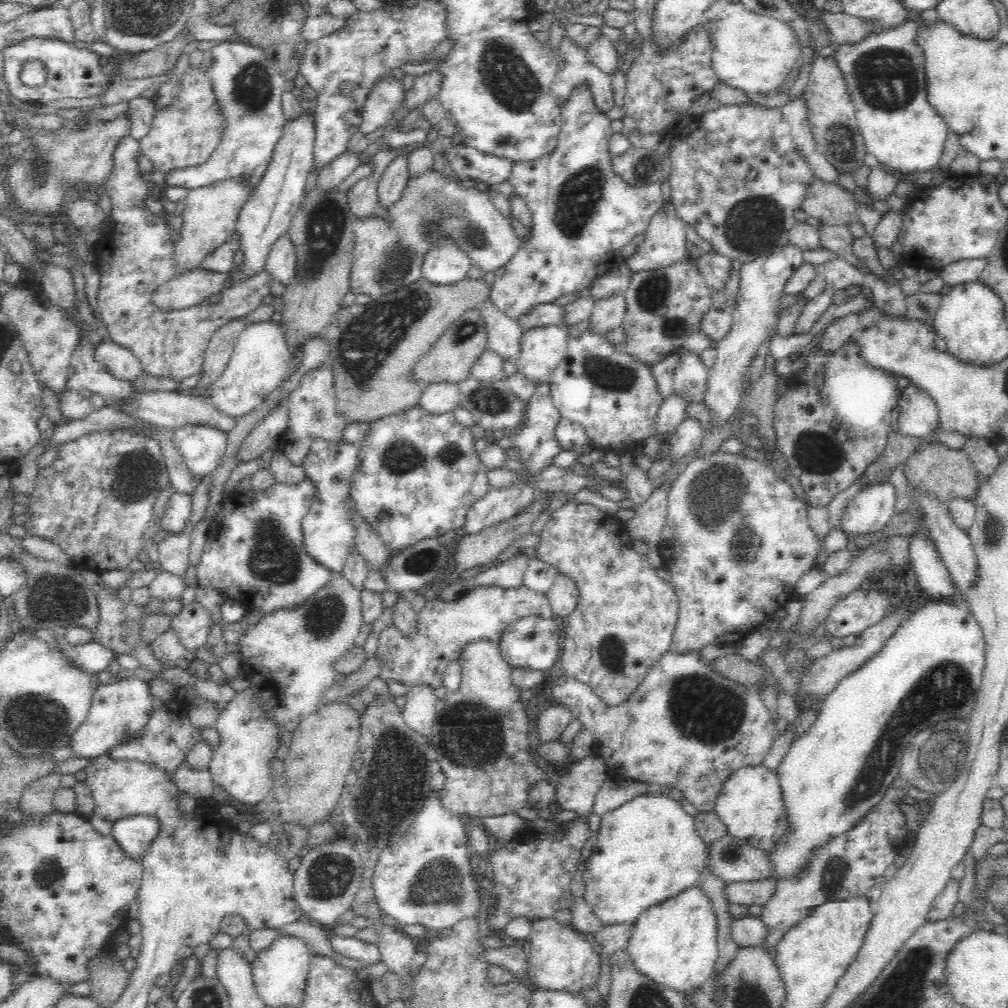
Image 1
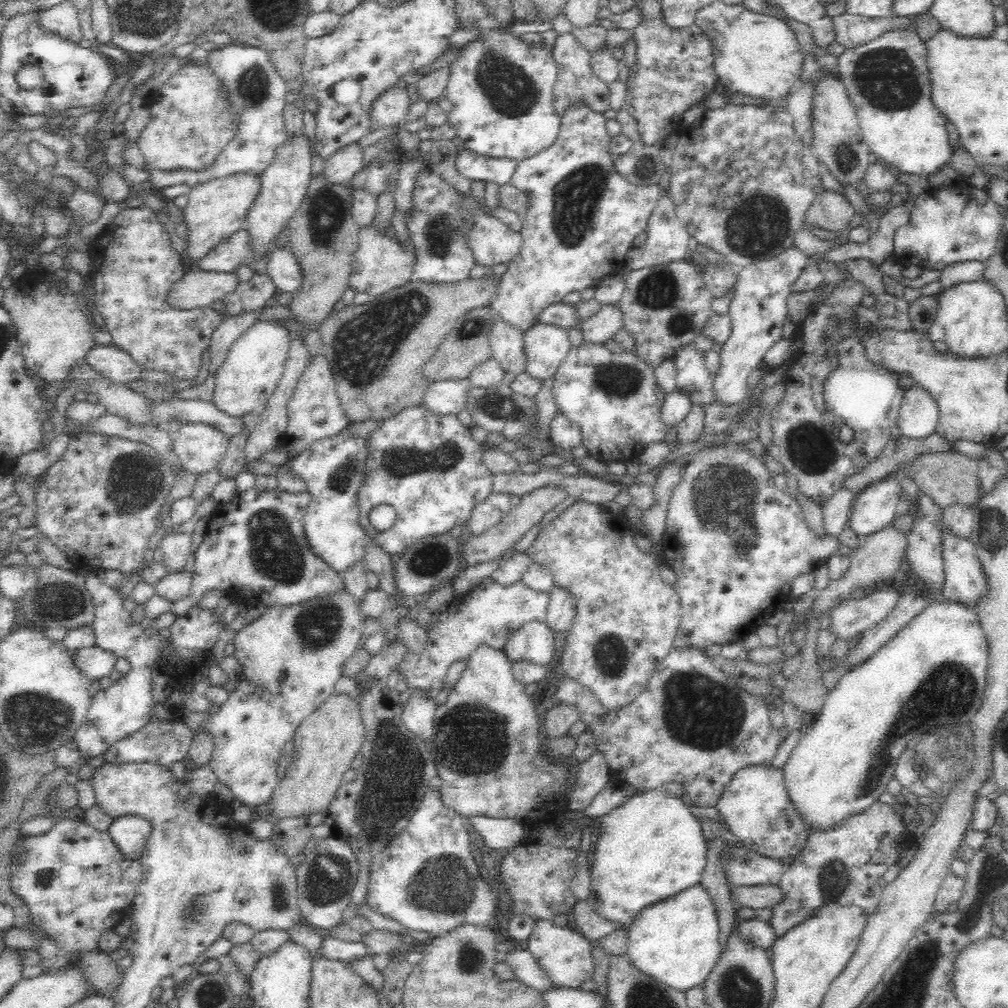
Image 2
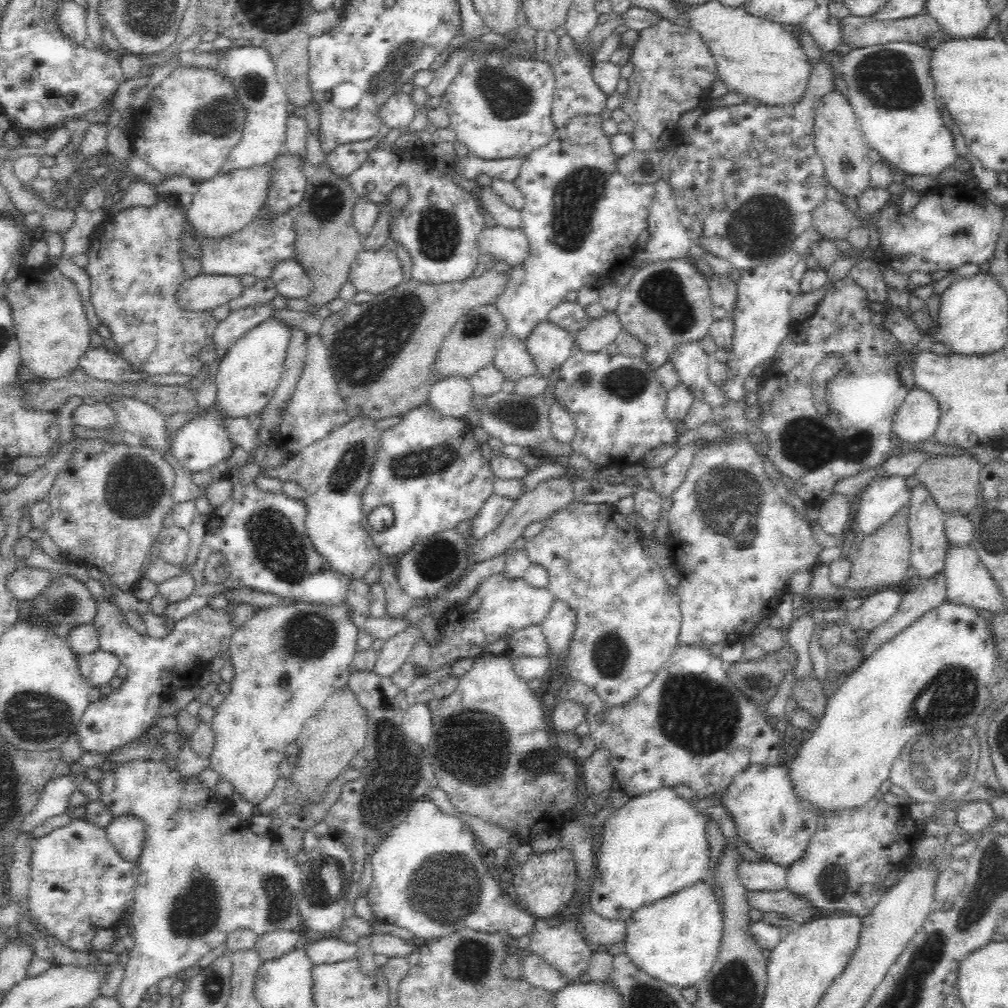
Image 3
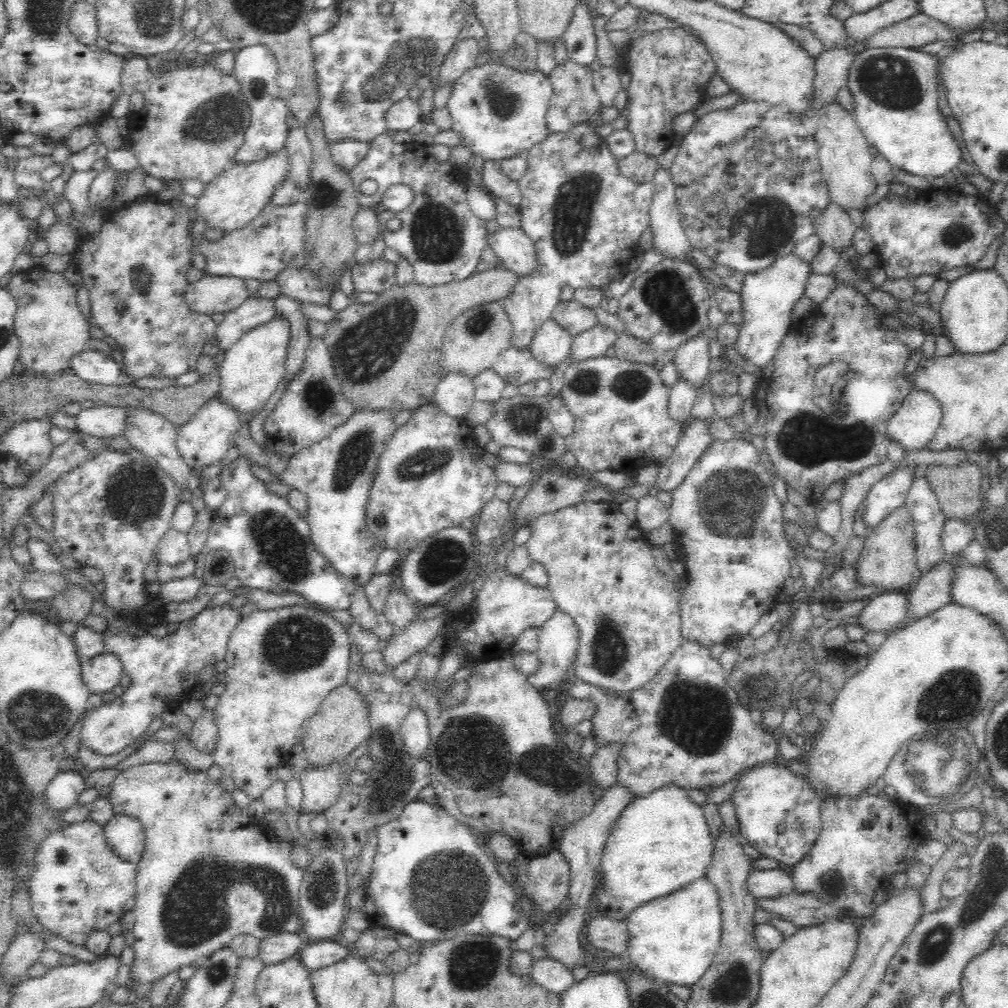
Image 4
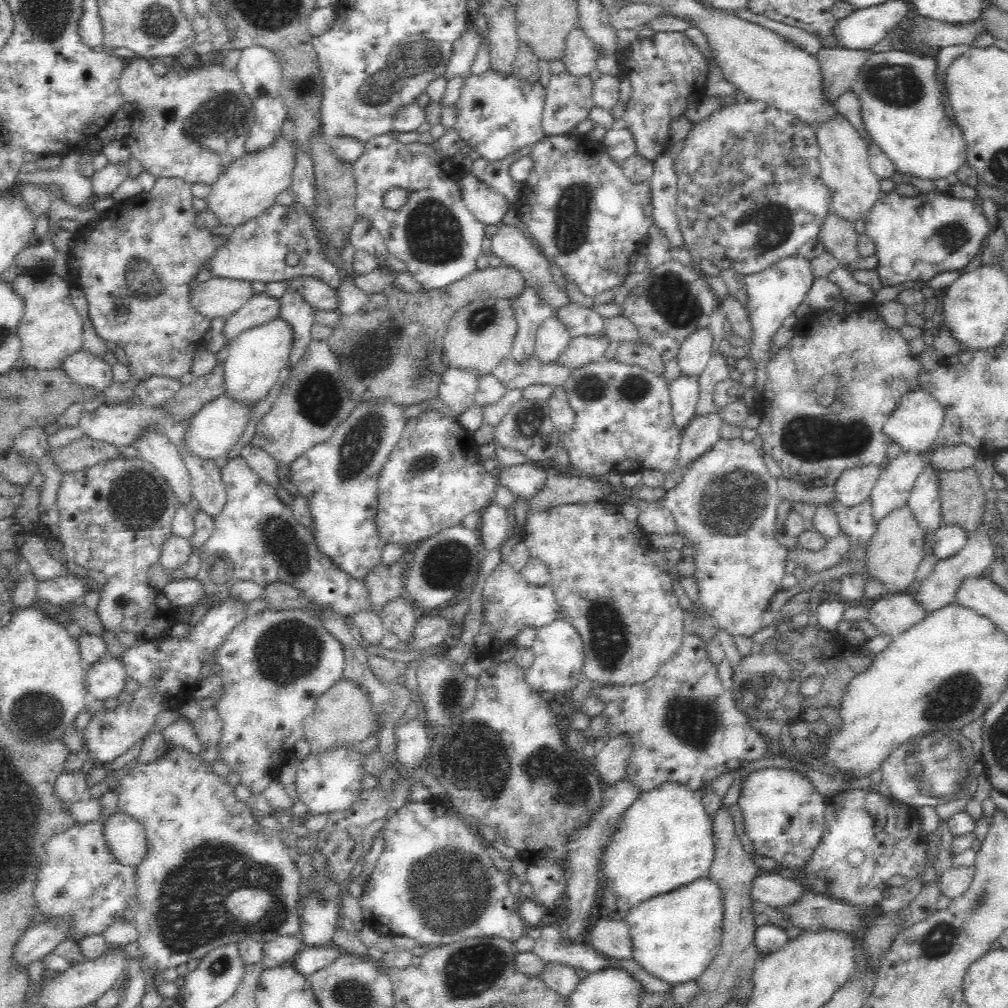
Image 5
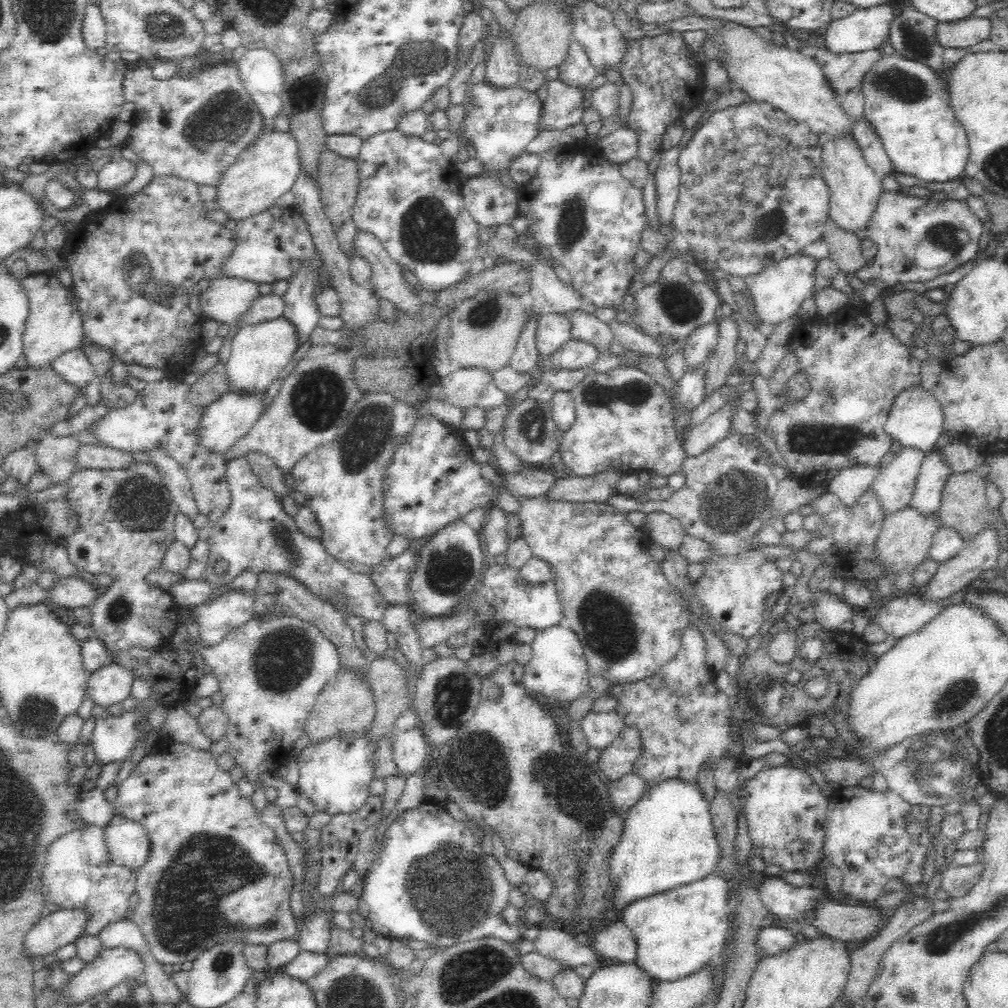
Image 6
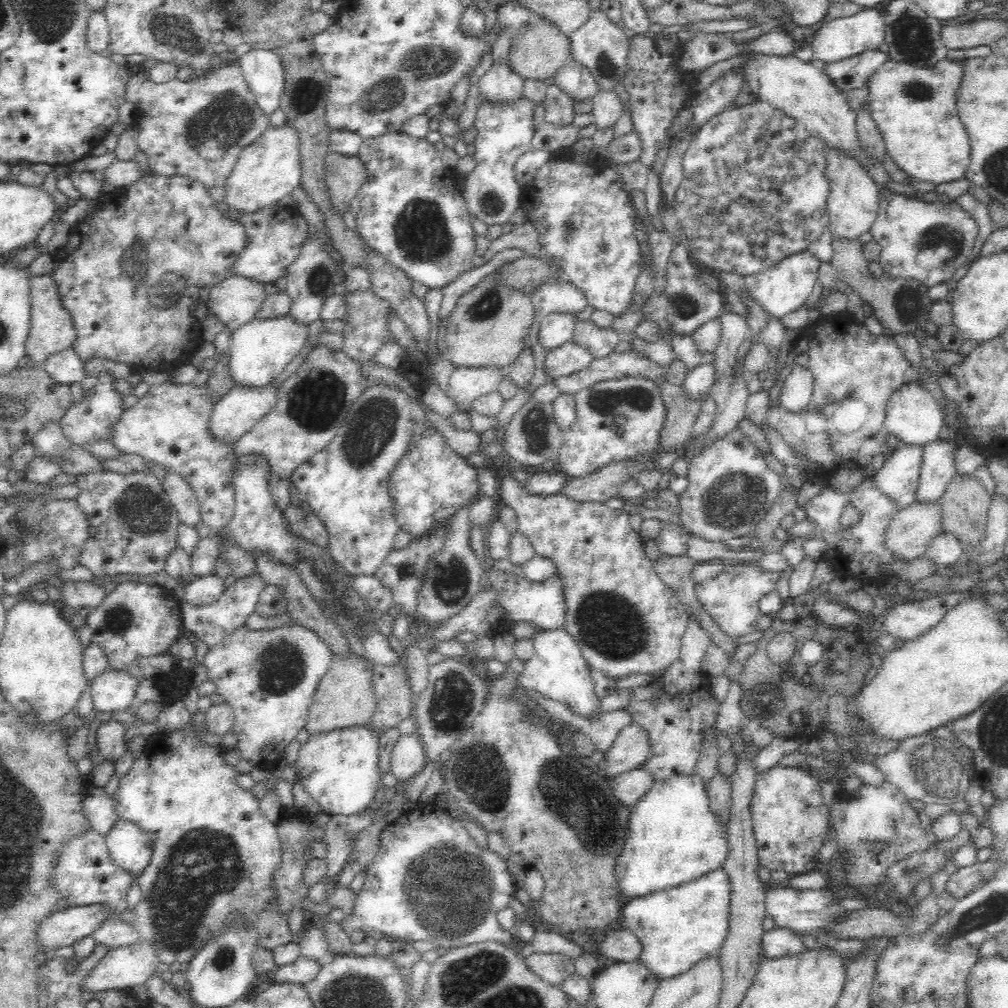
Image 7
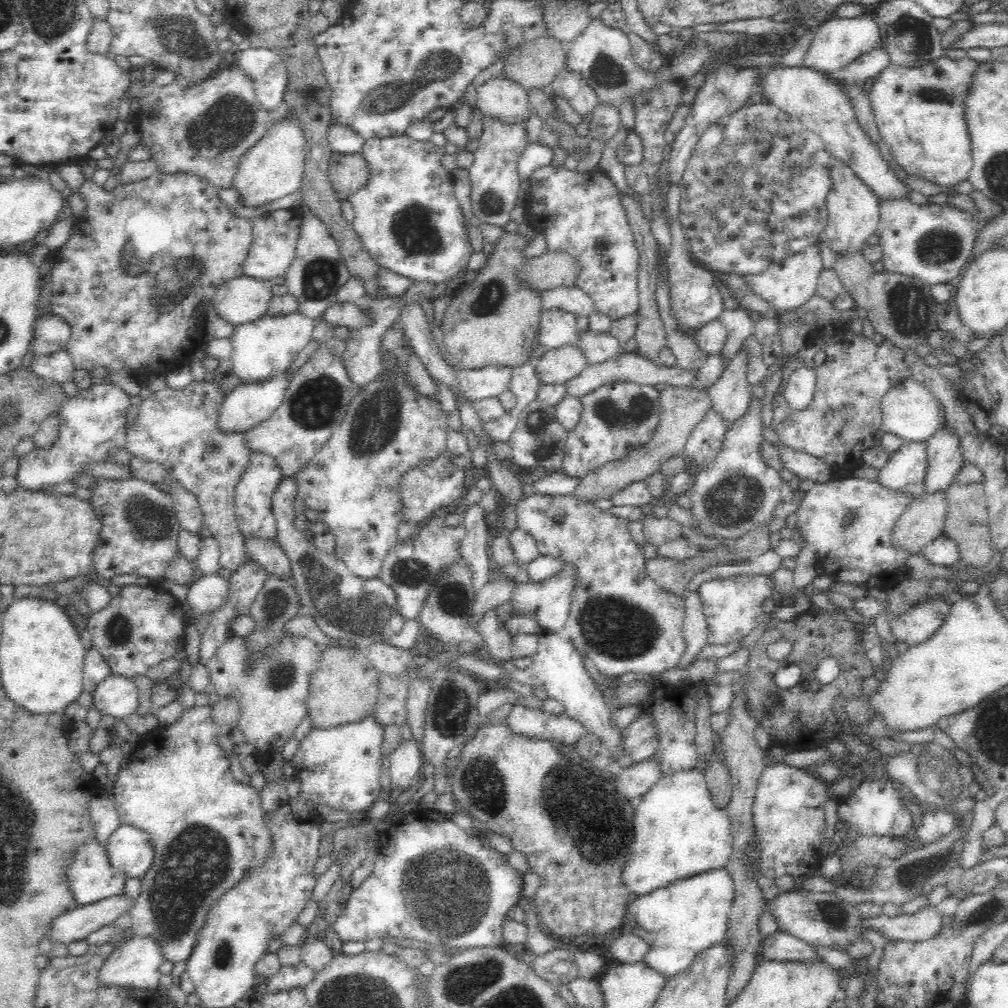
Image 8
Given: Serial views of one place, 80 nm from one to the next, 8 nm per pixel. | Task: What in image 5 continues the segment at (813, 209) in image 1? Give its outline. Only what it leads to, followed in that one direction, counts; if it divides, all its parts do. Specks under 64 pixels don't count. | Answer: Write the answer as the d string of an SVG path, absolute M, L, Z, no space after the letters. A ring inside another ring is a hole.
M829 209L823 218L817 240L824 250L834 255L845 267L861 258L856 250L857 233L854 229L854 222L832 209Z

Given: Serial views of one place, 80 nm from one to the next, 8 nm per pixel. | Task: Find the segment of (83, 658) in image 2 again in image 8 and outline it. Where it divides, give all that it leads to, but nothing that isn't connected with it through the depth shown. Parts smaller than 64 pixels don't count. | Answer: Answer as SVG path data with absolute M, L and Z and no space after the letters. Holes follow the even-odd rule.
M110 673L93 690L92 705L101 714L122 720L135 712L139 690L133 678Z

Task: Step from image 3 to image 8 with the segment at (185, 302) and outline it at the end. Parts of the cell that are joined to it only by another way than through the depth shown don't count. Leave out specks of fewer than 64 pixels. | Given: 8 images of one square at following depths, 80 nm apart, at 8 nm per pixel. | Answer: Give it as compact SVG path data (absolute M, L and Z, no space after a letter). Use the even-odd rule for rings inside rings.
M241 274L216 287L210 302L218 316L236 328L266 314L273 285Z

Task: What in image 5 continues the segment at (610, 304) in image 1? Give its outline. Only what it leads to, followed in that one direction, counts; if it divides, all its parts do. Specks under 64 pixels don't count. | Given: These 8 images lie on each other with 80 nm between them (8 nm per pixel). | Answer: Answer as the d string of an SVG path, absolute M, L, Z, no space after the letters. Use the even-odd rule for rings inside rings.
M584 334L572 339L563 356L557 361L559 365L578 368L590 362L601 361L605 358L609 336L604 334Z

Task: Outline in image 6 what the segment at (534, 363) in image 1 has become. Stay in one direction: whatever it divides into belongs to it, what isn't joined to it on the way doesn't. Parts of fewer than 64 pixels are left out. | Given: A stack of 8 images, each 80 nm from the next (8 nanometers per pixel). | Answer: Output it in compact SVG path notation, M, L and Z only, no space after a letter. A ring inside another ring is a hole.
M552 313L540 318L536 347L539 358L544 362L560 351L560 348L571 340L570 321L563 315Z

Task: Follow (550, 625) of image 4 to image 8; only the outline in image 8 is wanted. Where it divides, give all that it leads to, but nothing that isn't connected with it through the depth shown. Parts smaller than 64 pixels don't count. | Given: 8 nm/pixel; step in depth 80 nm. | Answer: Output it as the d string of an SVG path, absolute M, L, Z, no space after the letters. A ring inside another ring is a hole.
M551 631L548 634L537 634L537 638L538 646L535 648L531 663L525 669L516 669L510 665L509 661L497 662L496 664L512 680L526 684L526 686L536 686L536 688L544 690L550 698L562 703L565 714L581 722L586 727L587 732L598 736L606 758L615 760L621 745L621 729L617 726L611 726L609 716L612 710L605 703L604 693L597 688L594 680L586 671L582 653L574 647L574 643L565 633Z

